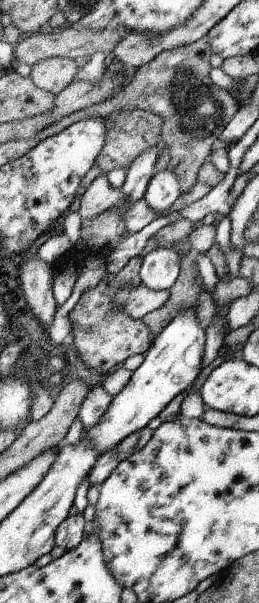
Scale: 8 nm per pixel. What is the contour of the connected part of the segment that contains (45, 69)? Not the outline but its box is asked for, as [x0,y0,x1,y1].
[30,57,80,95]

